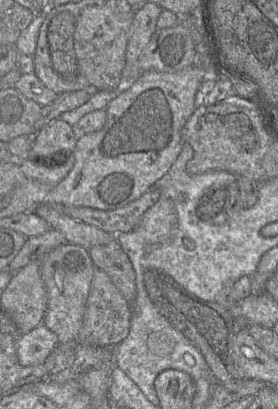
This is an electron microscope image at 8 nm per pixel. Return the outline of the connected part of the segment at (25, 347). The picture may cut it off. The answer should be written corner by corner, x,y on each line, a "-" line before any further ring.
40,324
23,333
17,345
17,355
22,366
34,366
43,363
58,345
57,335

